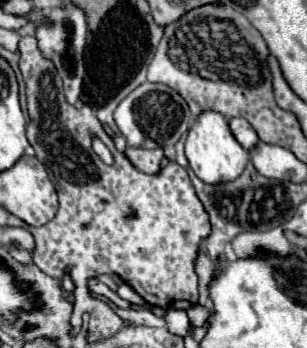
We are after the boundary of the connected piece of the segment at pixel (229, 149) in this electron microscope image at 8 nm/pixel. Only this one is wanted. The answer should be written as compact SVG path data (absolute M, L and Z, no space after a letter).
M203 110L195 118L185 140L185 156L193 172L207 184L235 180L245 170L245 164L249 160L247 150L233 138L229 130L229 120L221 112L213 112L213 110Z

